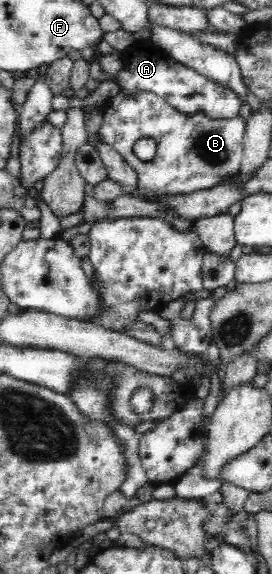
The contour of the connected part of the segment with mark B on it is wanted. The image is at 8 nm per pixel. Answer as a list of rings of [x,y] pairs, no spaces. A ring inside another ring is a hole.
[[[149,91],[135,92],[125,96],[120,92],[108,104],[101,108],[103,122],[98,133],[107,145],[116,149],[138,175],[138,190],[146,199],[157,200],[164,196],[185,196],[201,189],[211,189],[229,173],[239,171],[243,159],[243,138],[245,124],[239,116],[232,118],[208,118],[203,113],[189,116],[177,112],[169,106],[165,98]],[[149,137],[156,141],[156,154],[153,159],[142,161],[133,152],[133,145],[138,139]]]

